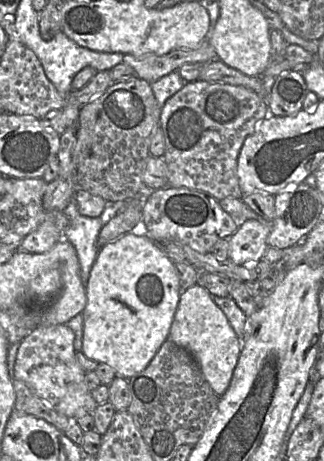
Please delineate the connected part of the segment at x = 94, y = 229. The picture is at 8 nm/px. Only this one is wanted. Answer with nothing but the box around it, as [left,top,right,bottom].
[63,196,107,288]

